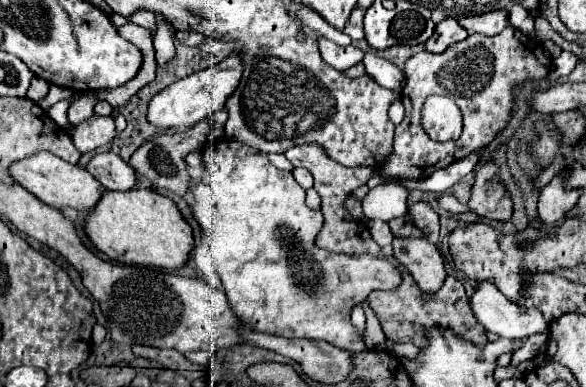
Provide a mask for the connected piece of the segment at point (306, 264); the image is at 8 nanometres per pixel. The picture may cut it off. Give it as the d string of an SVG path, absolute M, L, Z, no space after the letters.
M221 139L213 142L211 147L207 147L203 151L203 163L205 163L205 177L191 187L191 193L195 197L195 219L197 223L207 231L207 235L211 237L211 255L213 255L213 263L215 263L215 269L223 281L223 287L225 287L225 293L227 293L227 299L233 307L233 311L237 313L237 317L241 317L247 325L251 325L253 329L261 331L261 333L269 333L269 335L281 335L287 339L311 339L311 341L327 341L335 347L341 347L341 349L347 349L351 353L361 353L361 333L357 327L353 327L349 315L351 315L351 307L355 303L361 303L367 299L367 295L375 289L381 289L381 291L391 291L395 287L399 287L401 283L401 271L399 267L395 267L393 263L389 263L385 257L373 257L373 255L341 255L341 253L331 253L331 251L325 251L325 249L319 249L315 245L315 237L317 233L321 231L323 227L323 215L319 211L311 211L307 205L305 205L305 189L297 185L297 181L293 179L293 175L289 171L281 171L277 167L273 167L269 161L267 161L267 155L265 153L255 153L253 155L253 149L245 143L239 143L233 139Z

